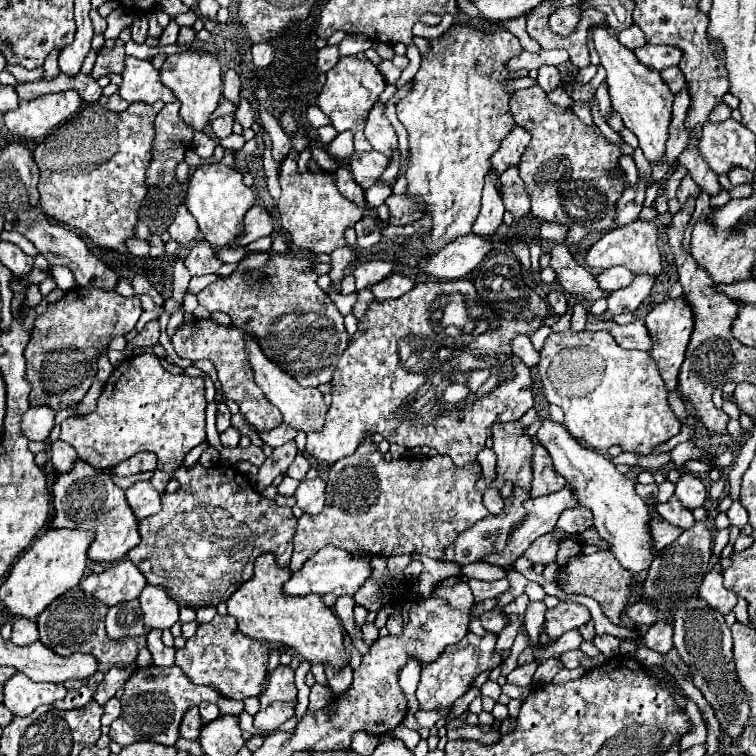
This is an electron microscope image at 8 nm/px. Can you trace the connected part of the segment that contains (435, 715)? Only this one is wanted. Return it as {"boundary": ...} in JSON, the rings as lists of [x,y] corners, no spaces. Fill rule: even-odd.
{"boundary":[[[446,709],[446,711],[416,711],[416,721],[418,721],[418,725],[420,727],[424,727],[424,729],[430,729],[430,727],[434,727],[434,723],[438,721],[438,719],[442,719],[446,713],[448,713],[450,709]]]}

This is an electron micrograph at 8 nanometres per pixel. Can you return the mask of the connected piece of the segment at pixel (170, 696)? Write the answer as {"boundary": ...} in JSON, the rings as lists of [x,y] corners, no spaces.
{"boundary":[[[138,667],[130,681],[124,683],[124,695],[122,695],[122,713],[120,717],[110,725],[110,739],[116,741],[118,745],[126,747],[134,741],[156,741],[162,745],[174,745],[176,739],[180,737],[178,725],[182,721],[182,715],[186,709],[200,705],[202,701],[216,703],[220,707],[222,715],[238,715],[244,709],[242,701],[224,697],[218,693],[216,687],[210,685],[194,685],[182,669],[172,667]]]}

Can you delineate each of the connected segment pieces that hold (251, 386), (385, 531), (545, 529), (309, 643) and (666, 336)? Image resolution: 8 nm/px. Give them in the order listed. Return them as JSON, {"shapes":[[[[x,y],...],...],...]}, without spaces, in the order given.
{"shapes":[[[[204,319],[204,321],[190,321],[180,325],[180,329],[174,333],[174,337],[170,339],[176,353],[184,359],[210,359],[218,371],[218,379],[222,381],[222,389],[224,389],[224,397],[232,399],[240,405],[240,413],[246,417],[246,421],[258,431],[270,431],[274,427],[278,427],[282,423],[280,411],[264,397],[264,393],[260,393],[260,387],[252,381],[252,367],[248,365],[248,359],[244,357],[244,333],[232,325],[224,327],[218,325],[212,319]]],[[[364,439],[354,455],[332,465],[322,513],[302,515],[298,519],[290,571],[300,569],[300,565],[324,545],[336,545],[346,551],[364,549],[370,555],[418,553],[430,559],[446,557],[448,545],[452,545],[462,531],[488,517],[482,495],[474,489],[480,473],[482,469],[476,463],[454,467],[452,459],[442,455],[402,457],[386,463],[382,453]]],[[[568,485],[552,495],[544,495],[538,499],[526,499],[524,501],[526,521],[512,533],[512,539],[508,541],[508,545],[502,553],[492,553],[492,555],[484,557],[484,561],[510,569],[514,559],[518,559],[536,537],[546,535],[556,527],[558,515],[564,509],[570,509],[576,505],[578,505],[578,501],[572,495],[572,491],[568,489]]],[[[260,555],[254,565],[254,577],[240,585],[236,593],[228,599],[228,613],[236,617],[238,629],[256,641],[268,641],[268,643],[282,643],[290,649],[294,649],[304,661],[310,665],[324,665],[342,669],[348,665],[346,647],[344,647],[344,635],[342,627],[332,613],[330,607],[322,603],[320,597],[284,597],[280,593],[280,585],[288,581],[290,571],[276,565],[274,555]]],[[[682,297],[666,299],[646,315],[646,327],[648,327],[650,339],[652,339],[650,355],[658,363],[660,375],[662,375],[668,391],[676,391],[678,389],[678,369],[684,361],[684,351],[688,345],[688,337],[692,333],[692,311],[688,309],[688,305],[684,305]]]]}

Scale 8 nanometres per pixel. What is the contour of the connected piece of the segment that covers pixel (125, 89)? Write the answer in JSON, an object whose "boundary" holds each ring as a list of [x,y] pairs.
{"boundary":[[[126,57],[126,67],[122,71],[122,83],[120,83],[118,93],[128,103],[176,101],[174,93],[160,81],[160,73],[152,67],[152,63],[148,59],[136,59],[136,57]]]}

